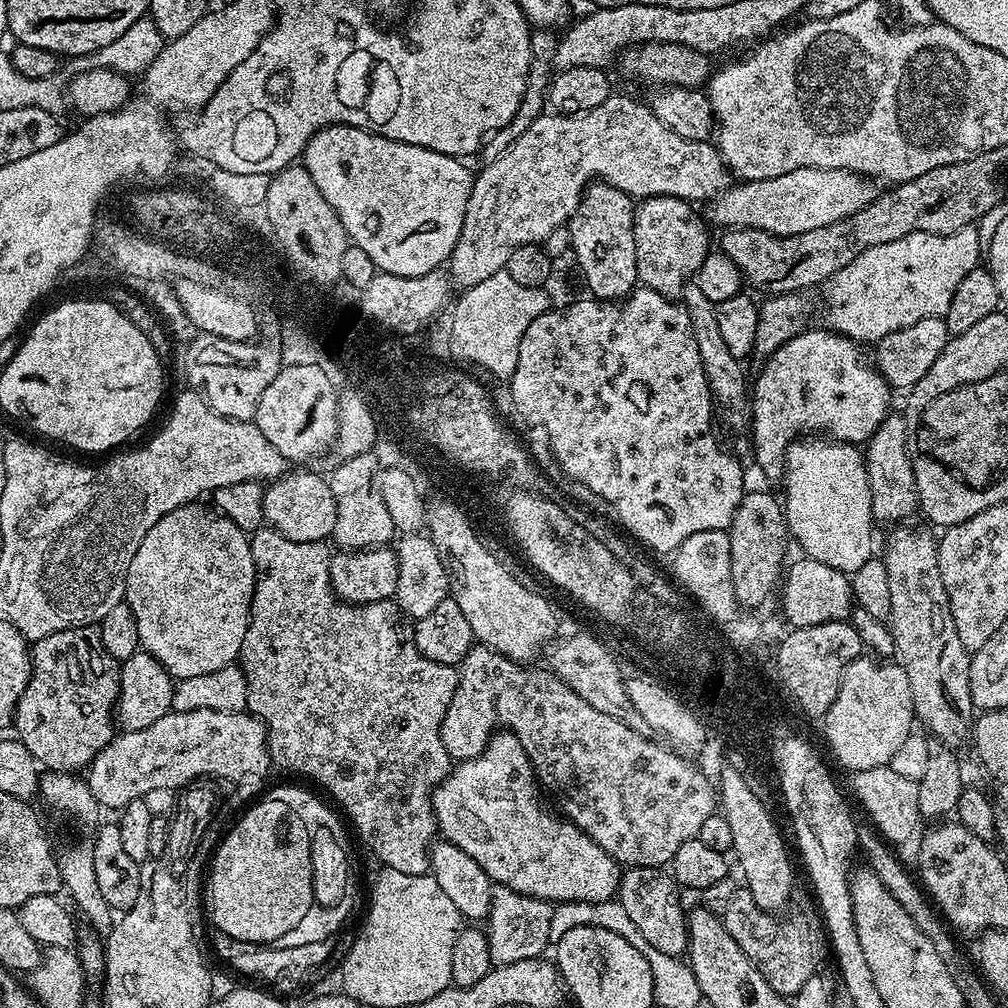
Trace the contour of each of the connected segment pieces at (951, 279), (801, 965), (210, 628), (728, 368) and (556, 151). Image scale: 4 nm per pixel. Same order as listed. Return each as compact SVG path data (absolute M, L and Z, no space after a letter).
M972 228L958 231L954 235L915 232L904 238L895 239L894 242L871 247L825 281L822 288L825 325L831 331L839 332L840 335L857 342L866 339L877 342L889 333L916 324L922 319L943 317L958 282L979 265L981 258L982 242L979 233Z
M739 890L726 914L722 917L724 928L738 942L738 946L750 958L750 962L766 978L766 982L779 996L795 997L802 986L812 976L817 975L820 955L826 952L826 931L821 917L815 911L804 908L785 920L779 920L779 915L767 912L758 906L751 892Z
M193 502L178 506L174 510L170 510L170 514L158 518L158 522L154 522L154 526L150 526L146 538L142 538L142 546L138 546L138 550L134 550L134 558L130 558L126 586L124 587L126 602L134 610L134 618L138 618L138 638L141 649L155 656L156 660L164 665L177 681L198 678L198 674L210 674L214 670L222 670L239 657L242 642L246 638L248 619L252 613L252 595L256 589L256 571L254 570L252 541L249 533L215 507L203 508L202 505L203 503Z
M689 282L684 285L682 303L694 330L694 338L698 342L698 350L702 358L702 370L706 374L706 382L712 391L712 399L718 409L718 416L724 419L724 424L732 432L747 433L750 428L750 376L744 373L745 365L726 346L722 333L718 330L716 305L702 294L696 283Z
M613 94L606 98L606 102L602 102L602 106L594 106L594 110L589 112L580 112L577 116L561 116L559 114L545 114L538 117L534 122L530 122L530 130L526 130L526 134L522 134L522 138L518 138L518 142L514 142L514 146L510 146L510 150L506 150L506 154L502 154L502 158L498 158L494 163L481 167L481 172L475 173L472 182L472 193L468 199L466 206L466 214L462 222L462 234L458 238L458 242L454 246L450 257L450 276L453 281L456 280L461 284L461 289L467 290L472 288L478 282L486 282L486 278L490 278L494 274L505 271L508 267L508 259L510 254L514 254L514 250L518 250L518 246L523 244L540 244L551 234L555 228L563 229L571 220L574 210L580 204L580 197L584 195L584 189L589 183L599 178L603 183L613 184L615 188L622 190L627 196L633 198L643 198L646 196L677 196L689 202L697 202L696 200L711 201L713 197L720 194L729 187L728 172L724 169L726 165L725 157L721 156L715 143L701 142L699 140L687 140L678 134L674 134L674 130L670 130L661 120L653 114L651 107L647 103L639 104L636 100L631 100L628 96L619 96Z

